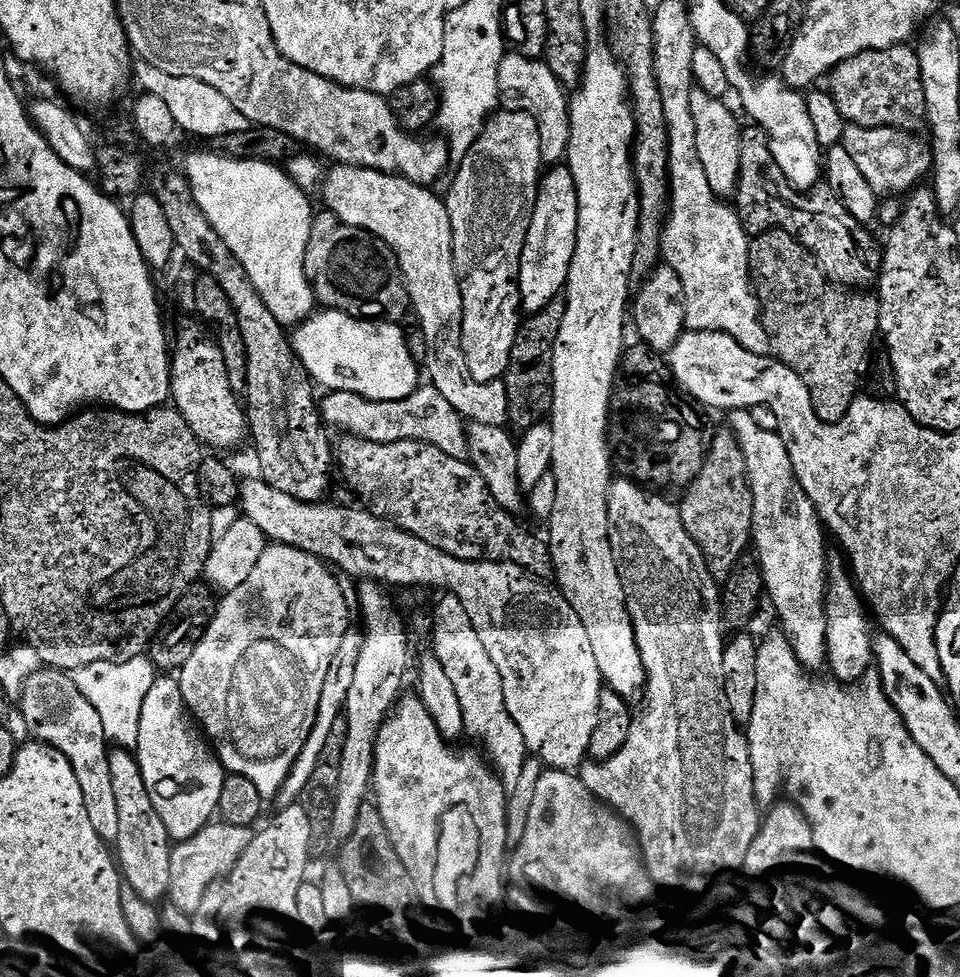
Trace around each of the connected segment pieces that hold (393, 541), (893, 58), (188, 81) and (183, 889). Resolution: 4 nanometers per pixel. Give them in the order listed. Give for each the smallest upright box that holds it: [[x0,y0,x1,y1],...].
[[238,478,602,770],[827,44,927,133],[134,62,252,140],[167,822,253,913]]

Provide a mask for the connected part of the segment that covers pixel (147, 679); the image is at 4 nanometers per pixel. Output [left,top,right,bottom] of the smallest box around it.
[74,655,158,749]

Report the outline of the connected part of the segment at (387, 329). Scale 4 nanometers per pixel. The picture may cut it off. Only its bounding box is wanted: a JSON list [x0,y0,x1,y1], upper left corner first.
[291,309,420,401]

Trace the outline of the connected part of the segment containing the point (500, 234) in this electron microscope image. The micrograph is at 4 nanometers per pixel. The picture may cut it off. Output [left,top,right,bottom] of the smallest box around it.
[446,111,542,384]

